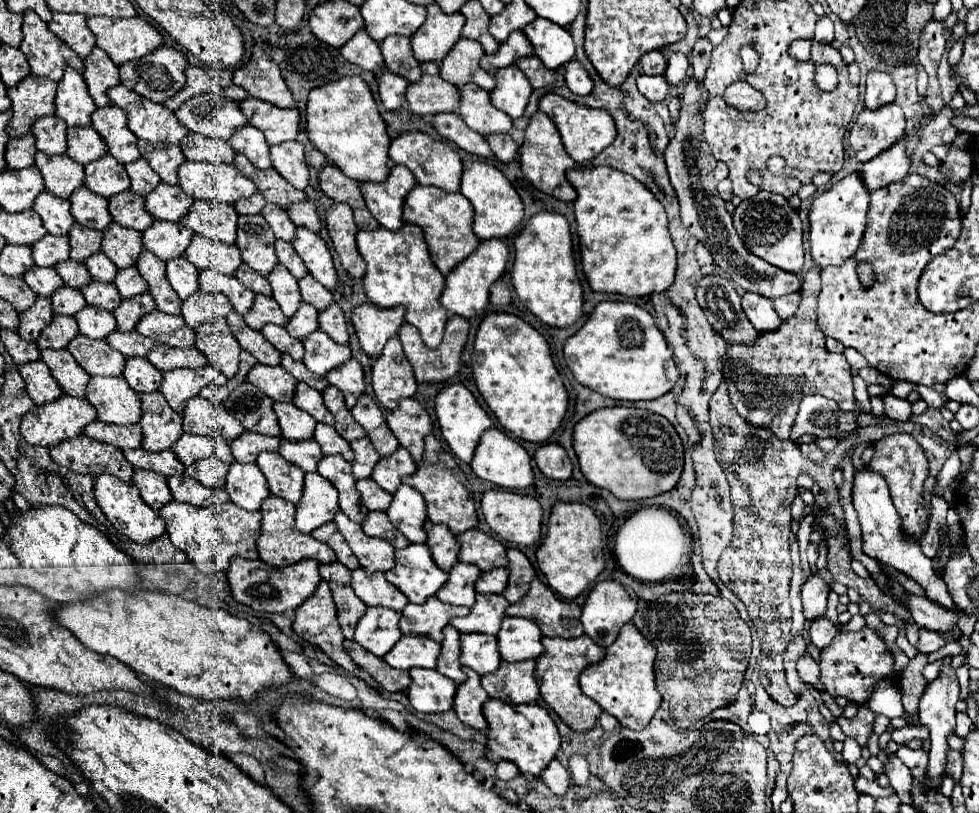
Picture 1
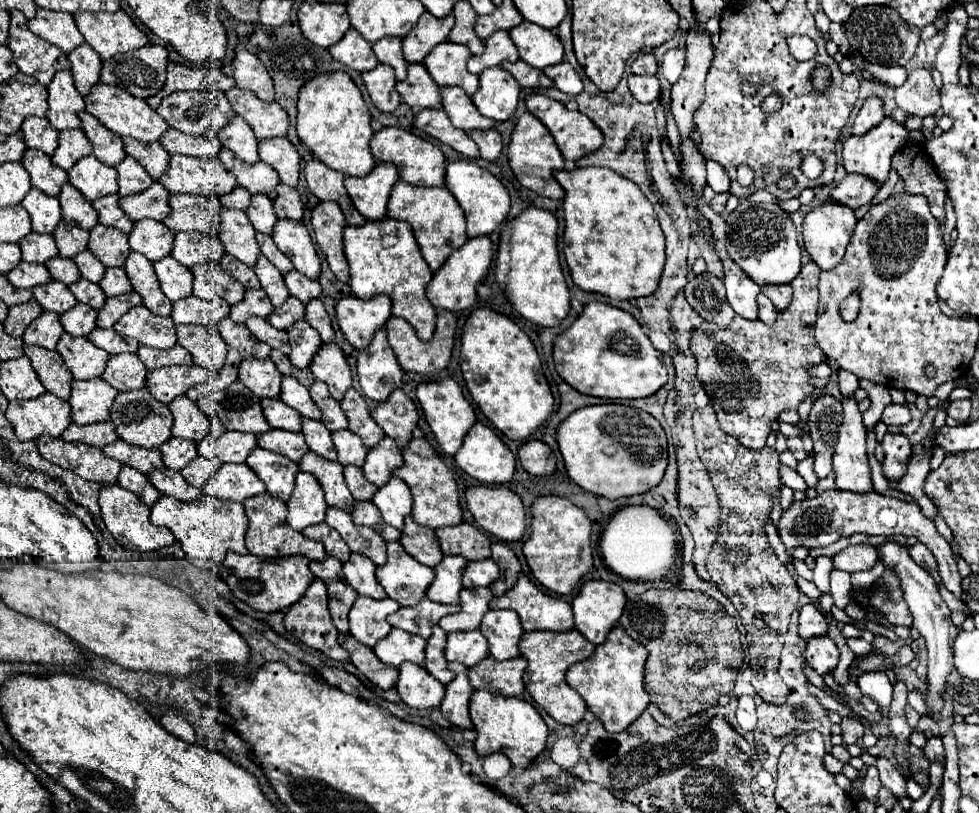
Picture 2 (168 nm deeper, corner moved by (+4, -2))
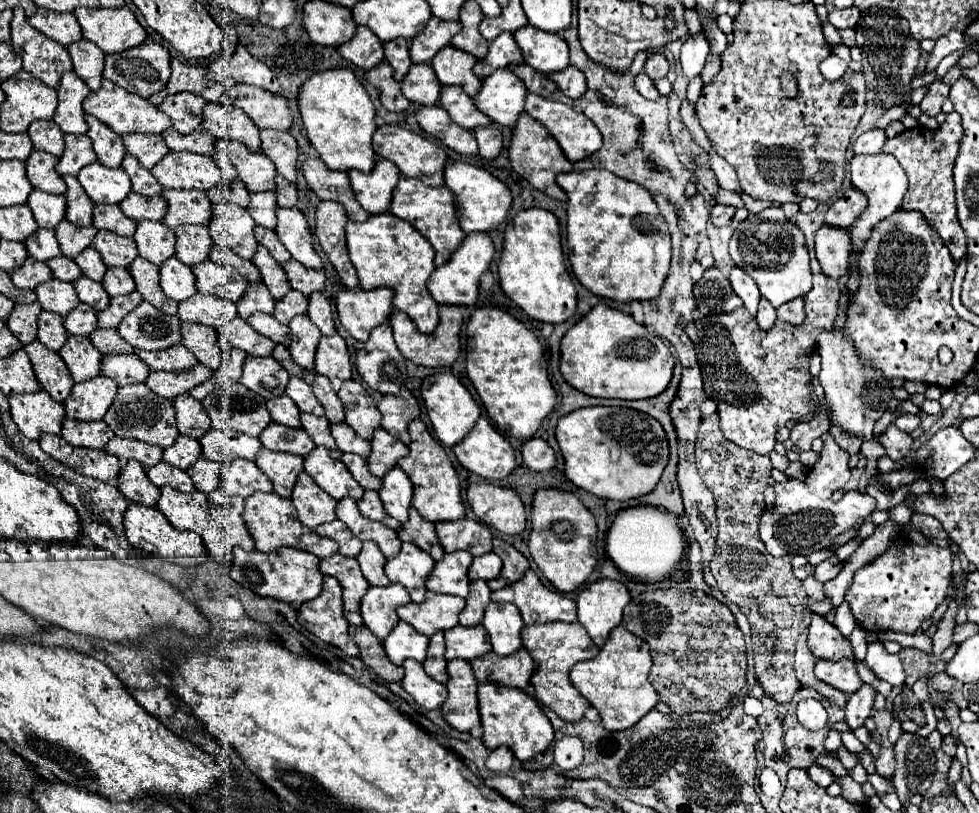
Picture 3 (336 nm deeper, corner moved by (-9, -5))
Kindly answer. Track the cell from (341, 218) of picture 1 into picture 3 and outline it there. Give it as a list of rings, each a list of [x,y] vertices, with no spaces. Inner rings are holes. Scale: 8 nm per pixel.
[[[321,201],[315,209],[315,235],[333,263],[339,279],[343,281],[345,287],[353,289],[359,285],[357,271],[351,265],[347,257],[347,247],[345,247],[345,225],[347,225],[347,215],[345,209],[339,203],[333,201]]]

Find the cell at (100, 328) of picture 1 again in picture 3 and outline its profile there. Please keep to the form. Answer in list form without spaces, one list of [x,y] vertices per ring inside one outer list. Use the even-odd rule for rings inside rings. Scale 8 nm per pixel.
[[[79,303],[69,315],[65,315],[63,319],[63,327],[69,335],[81,335],[81,337],[87,337],[91,331],[97,329],[97,315],[95,315],[95,309],[85,305],[85,303]]]

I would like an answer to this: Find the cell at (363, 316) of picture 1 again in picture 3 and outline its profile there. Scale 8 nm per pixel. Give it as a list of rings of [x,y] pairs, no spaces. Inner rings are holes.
[[[377,287],[371,291],[343,289],[339,291],[335,301],[337,317],[347,333],[363,343],[365,339],[369,339],[373,327],[389,319],[389,313],[393,309],[391,301],[393,291],[389,291],[389,287]]]

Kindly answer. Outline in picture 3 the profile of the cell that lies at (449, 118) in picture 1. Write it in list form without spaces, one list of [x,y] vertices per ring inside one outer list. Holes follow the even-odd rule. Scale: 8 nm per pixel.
[[[441,105],[421,107],[419,111],[415,111],[415,119],[425,133],[433,135],[449,149],[461,155],[477,155],[477,141],[473,139],[473,133],[453,123],[449,113]]]

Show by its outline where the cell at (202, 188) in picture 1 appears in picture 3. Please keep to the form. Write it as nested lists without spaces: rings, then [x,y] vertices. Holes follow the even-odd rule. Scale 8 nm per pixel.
[[[169,151],[153,169],[153,177],[167,189],[211,189],[227,181],[209,155]]]

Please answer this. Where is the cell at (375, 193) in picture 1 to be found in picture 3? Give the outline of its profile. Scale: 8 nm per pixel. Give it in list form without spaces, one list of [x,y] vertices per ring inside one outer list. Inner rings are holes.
[[[379,159],[371,173],[349,171],[351,189],[359,205],[373,213],[385,213],[391,207],[391,193],[399,181],[401,173],[397,171],[395,163]]]

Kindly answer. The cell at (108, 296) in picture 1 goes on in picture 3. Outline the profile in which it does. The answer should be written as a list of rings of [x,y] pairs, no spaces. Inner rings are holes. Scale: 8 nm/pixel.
[[[79,277],[73,283],[73,287],[77,289],[79,301],[91,305],[95,311],[101,311],[101,309],[105,309],[109,305],[109,295],[105,295],[105,289],[101,287],[101,283],[91,281],[87,277]]]

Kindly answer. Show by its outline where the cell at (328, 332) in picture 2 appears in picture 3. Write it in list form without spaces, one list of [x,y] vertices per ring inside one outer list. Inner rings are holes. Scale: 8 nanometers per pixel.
[[[319,291],[311,293],[307,299],[309,299],[307,317],[319,327],[319,331],[323,335],[333,335],[335,333],[335,321],[333,321],[333,313],[331,313],[329,301]]]

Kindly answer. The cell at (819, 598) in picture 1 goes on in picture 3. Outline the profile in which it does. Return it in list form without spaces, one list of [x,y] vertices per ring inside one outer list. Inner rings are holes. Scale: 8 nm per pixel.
[[[813,615],[811,619],[807,645],[817,659],[827,659],[827,661],[853,659],[851,643],[821,615]]]

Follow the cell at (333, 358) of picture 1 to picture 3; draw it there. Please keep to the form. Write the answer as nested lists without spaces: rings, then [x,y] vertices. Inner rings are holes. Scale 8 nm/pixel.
[[[297,315],[295,319],[291,319],[289,329],[291,329],[289,353],[291,353],[293,361],[303,369],[313,369],[317,337],[321,337],[321,331],[317,331],[317,327],[313,327],[313,323],[307,315]]]

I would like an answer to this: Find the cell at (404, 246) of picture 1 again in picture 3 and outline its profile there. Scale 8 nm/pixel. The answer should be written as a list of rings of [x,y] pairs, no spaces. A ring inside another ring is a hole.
[[[391,213],[371,215],[363,223],[349,221],[345,227],[349,259],[359,275],[359,285],[363,289],[391,287],[395,291],[393,305],[407,313],[419,331],[431,333],[439,323],[439,305],[427,291],[427,279],[435,271],[435,251],[431,243],[409,223],[397,219]]]

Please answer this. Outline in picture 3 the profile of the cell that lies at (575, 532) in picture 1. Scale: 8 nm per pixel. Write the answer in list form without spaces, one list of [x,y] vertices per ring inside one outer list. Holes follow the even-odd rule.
[[[539,489],[533,495],[529,553],[559,593],[575,591],[593,573],[597,557],[591,535],[597,535],[595,517],[571,491]]]

